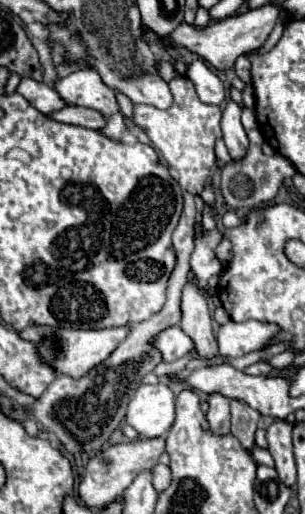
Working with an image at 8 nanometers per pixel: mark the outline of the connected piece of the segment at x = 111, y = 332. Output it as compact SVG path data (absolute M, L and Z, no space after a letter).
M27 326L19 332L19 336L27 342L33 342L39 358L43 358L55 372L67 374L71 378L85 376L93 366L101 364L109 354L125 340L127 328L105 328L105 330L63 330L51 326Z

